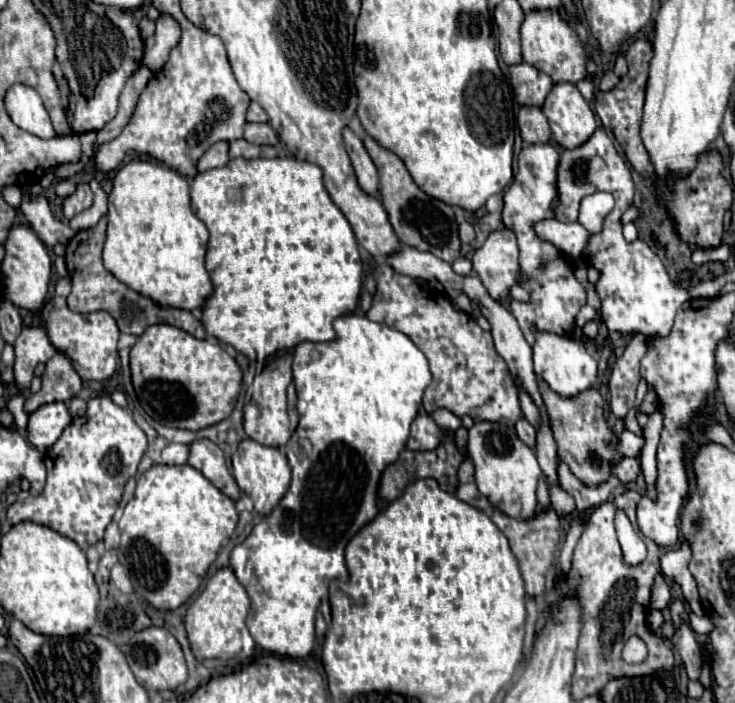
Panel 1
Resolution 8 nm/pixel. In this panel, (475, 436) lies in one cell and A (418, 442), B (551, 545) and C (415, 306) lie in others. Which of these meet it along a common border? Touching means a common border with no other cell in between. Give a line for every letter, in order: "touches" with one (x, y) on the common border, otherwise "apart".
A: apart
B: touches (515, 518)
C: touches (496, 422)

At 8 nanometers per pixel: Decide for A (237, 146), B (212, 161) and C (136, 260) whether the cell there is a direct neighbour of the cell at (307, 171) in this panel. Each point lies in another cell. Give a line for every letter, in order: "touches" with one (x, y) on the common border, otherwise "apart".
A: touches (247, 157)
B: touches (214, 168)
C: touches (205, 246)

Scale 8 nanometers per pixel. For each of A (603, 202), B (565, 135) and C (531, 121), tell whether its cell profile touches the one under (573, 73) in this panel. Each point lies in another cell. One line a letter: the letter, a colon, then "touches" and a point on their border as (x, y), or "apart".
A: apart
B: touches (564, 81)
C: apart

